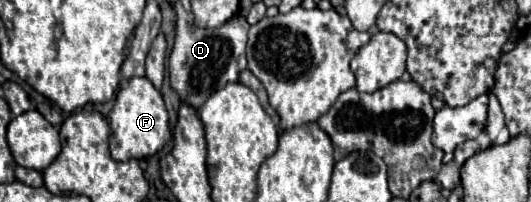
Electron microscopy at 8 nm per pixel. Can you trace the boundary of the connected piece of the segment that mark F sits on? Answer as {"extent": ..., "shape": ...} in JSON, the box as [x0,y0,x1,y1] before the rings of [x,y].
{"extent":[110,78,170,162],"shape":[[[130,78],[116,96],[114,108],[110,112],[110,154],[114,160],[126,162],[130,158],[142,160],[168,144],[170,128],[168,128],[168,112],[160,92],[146,78]]]}

